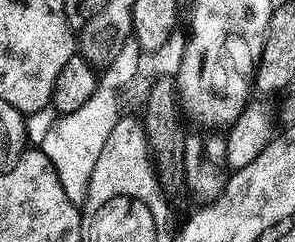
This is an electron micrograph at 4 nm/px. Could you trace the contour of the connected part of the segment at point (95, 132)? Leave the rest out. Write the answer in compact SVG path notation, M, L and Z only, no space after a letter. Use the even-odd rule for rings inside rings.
M129 38L123 49L119 49L119 57L115 57L115 61L111 61L111 65L107 65L100 72L95 93L91 93L89 100L81 108L75 109L75 113L58 115L39 146L39 150L55 165L55 171L59 173L67 197L75 204L81 205L87 197L88 182L94 172L95 161L98 160L108 134L119 118L117 102L121 99L121 90L136 77L137 70L141 67L141 58L143 52L137 40Z

